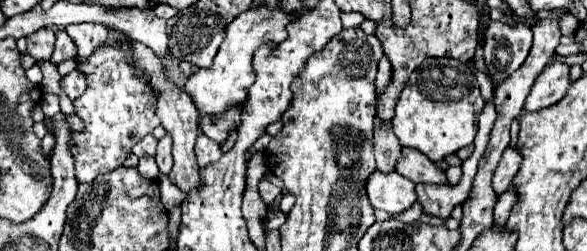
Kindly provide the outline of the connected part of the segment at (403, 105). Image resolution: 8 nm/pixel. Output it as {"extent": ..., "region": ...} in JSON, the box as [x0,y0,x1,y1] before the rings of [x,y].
{"extent":[392,58,484,162],"region":[[[426,58],[426,62],[410,74],[400,94],[392,130],[404,148],[416,148],[432,162],[438,162],[474,142],[482,108],[484,100],[476,76],[466,64],[452,58]]]}

